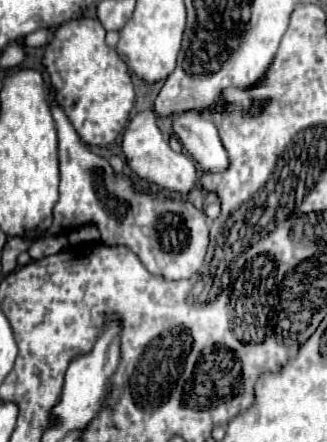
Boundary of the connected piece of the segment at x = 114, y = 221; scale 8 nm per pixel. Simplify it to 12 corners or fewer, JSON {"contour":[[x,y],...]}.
{"contour":[[56,101],[64,231],[92,223],[150,273],[190,279],[206,215],[136,189]]}

